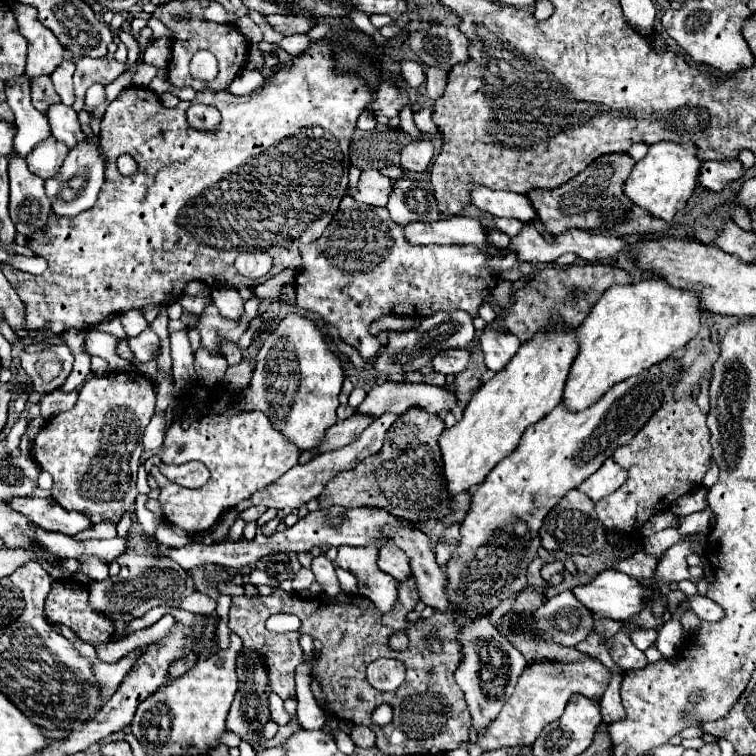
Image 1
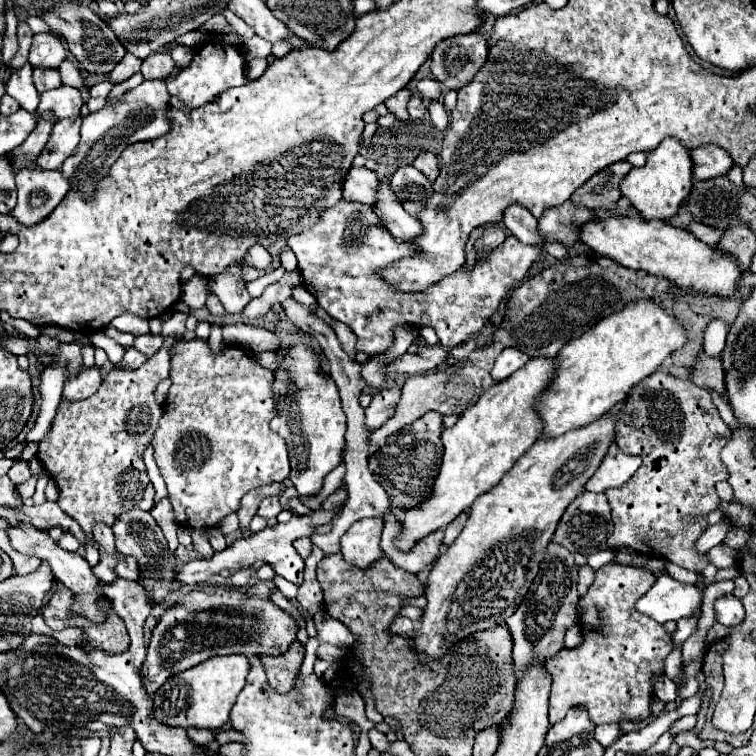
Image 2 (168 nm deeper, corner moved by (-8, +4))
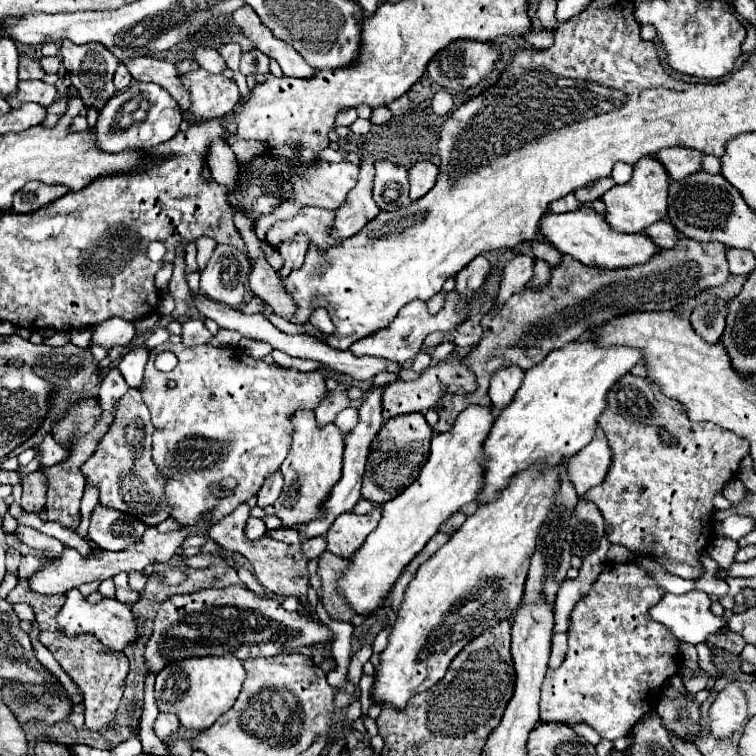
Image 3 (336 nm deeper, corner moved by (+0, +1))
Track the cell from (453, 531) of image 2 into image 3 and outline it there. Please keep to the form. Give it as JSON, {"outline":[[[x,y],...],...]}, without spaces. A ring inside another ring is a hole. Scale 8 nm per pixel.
{"outline":[[[456,512],[456,516],[450,516],[442,526],[440,526],[440,532],[444,534],[454,534],[466,520],[466,514],[464,512]]]}

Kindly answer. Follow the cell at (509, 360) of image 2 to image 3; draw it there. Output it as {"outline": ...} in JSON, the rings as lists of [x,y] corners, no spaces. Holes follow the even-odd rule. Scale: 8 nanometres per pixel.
{"outline":[[[516,364],[504,366],[498,372],[494,372],[494,376],[490,380],[490,400],[492,400],[492,406],[500,408],[500,410],[506,408],[512,402],[516,390],[520,388],[522,378],[524,378],[524,370],[518,368]]]}

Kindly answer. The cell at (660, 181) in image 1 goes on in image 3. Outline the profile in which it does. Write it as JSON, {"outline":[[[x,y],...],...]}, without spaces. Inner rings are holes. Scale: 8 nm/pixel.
{"outline":[[[650,154],[644,156],[642,160],[636,162],[634,176],[630,182],[626,182],[622,186],[614,186],[602,196],[602,200],[606,204],[606,220],[618,232],[626,232],[626,234],[644,232],[650,224],[654,224],[666,216],[668,188],[670,188],[670,176],[668,176],[664,164],[660,160],[656,160],[656,156],[650,156]]]}

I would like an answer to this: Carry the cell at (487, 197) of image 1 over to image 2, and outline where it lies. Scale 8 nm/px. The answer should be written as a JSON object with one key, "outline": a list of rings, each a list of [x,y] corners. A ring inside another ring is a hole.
{"outline":[[[512,205],[504,211],[506,229],[526,245],[542,245],[544,237],[538,231],[538,219],[524,207]]]}

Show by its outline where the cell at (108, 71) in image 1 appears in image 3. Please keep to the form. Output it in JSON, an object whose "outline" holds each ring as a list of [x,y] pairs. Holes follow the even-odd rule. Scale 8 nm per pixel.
{"outline":[[[120,62],[120,64],[118,64],[118,70],[116,70],[116,74],[114,74],[114,86],[116,86],[116,90],[124,90],[124,88],[128,88],[130,84],[132,84],[132,76],[130,76],[128,68]]]}

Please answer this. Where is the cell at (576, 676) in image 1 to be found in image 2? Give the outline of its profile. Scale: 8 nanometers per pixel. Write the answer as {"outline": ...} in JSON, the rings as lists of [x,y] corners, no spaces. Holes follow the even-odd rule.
{"outline":[[[608,563],[596,571],[596,579],[590,585],[588,593],[580,599],[580,629],[582,629],[582,645],[574,649],[562,649],[560,655],[546,661],[546,669],[552,675],[552,691],[550,691],[550,723],[558,723],[564,719],[568,709],[576,705],[584,705],[588,709],[590,721],[594,725],[600,723],[620,723],[620,721],[644,721],[650,715],[650,699],[654,679],[664,673],[664,661],[672,651],[672,637],[664,629],[662,623],[652,621],[636,611],[638,597],[644,595],[654,585],[654,573],[634,567]]]}

